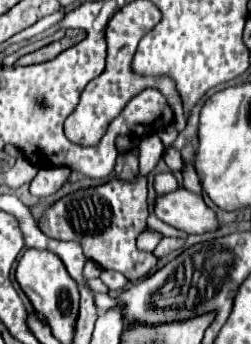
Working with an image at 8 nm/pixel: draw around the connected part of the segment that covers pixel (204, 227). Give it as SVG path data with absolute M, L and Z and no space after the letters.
M178 188L178 192L168 192L166 196L156 196L154 214L186 234L204 234L218 228L216 214L206 206L204 198L186 188Z

